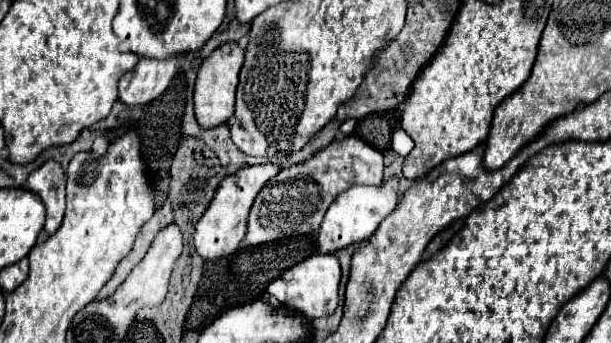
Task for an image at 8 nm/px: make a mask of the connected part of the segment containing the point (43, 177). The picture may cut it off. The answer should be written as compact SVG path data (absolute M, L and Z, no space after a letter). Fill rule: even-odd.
M55 160L45 162L39 170L31 172L25 188L35 196L39 196L47 210L47 220L43 230L47 234L57 232L65 212L65 172L61 164Z

